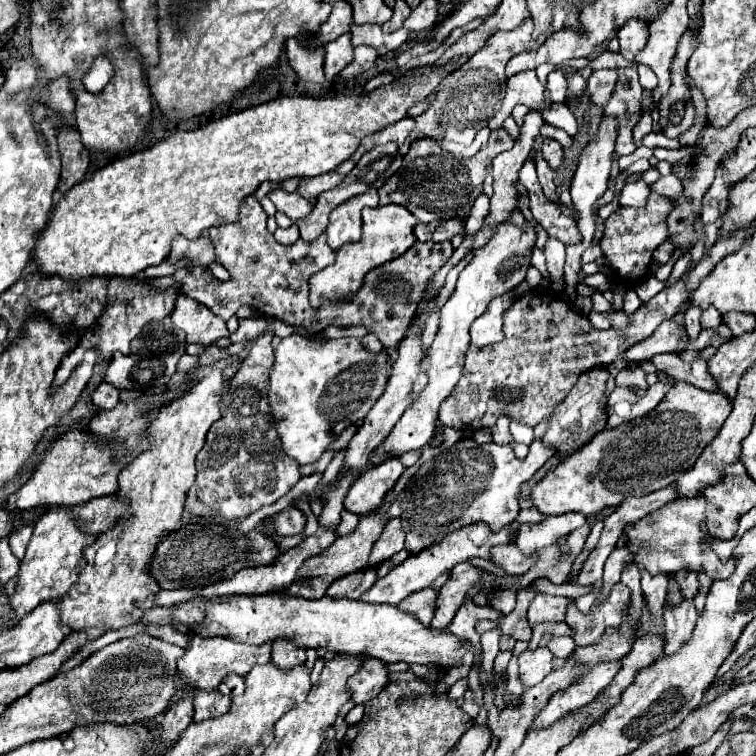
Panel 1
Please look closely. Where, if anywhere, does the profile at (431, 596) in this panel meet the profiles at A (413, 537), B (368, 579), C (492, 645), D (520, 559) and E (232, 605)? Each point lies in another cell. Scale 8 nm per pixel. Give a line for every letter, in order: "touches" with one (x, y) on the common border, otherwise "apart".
A: apart
B: apart
C: apart
D: apart
E: touches (414, 615)

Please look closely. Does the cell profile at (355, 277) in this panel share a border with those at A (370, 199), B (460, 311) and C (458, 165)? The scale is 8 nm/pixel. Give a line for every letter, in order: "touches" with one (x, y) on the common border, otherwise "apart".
A: touches (361, 227)
B: apart
C: touches (403, 207)

